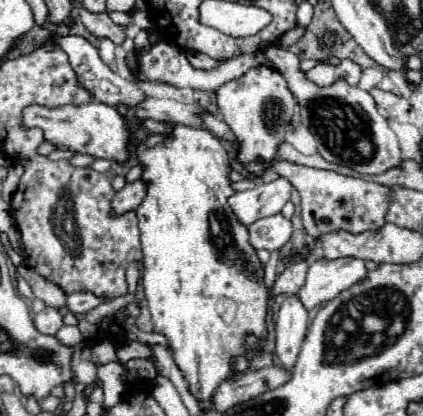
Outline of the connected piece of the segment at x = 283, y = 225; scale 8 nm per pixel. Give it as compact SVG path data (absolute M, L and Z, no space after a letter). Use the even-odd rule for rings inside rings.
M275 214L271 218L261 218L249 226L249 244L255 250L279 250L283 248L291 238L291 222L283 218L281 214Z

